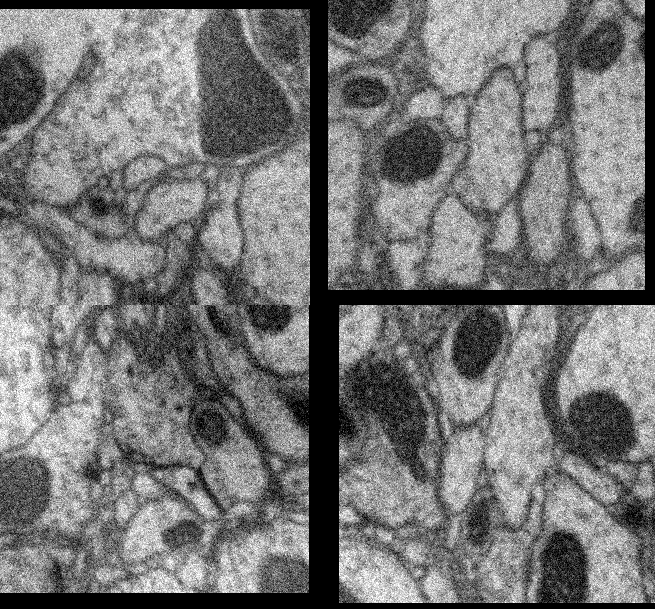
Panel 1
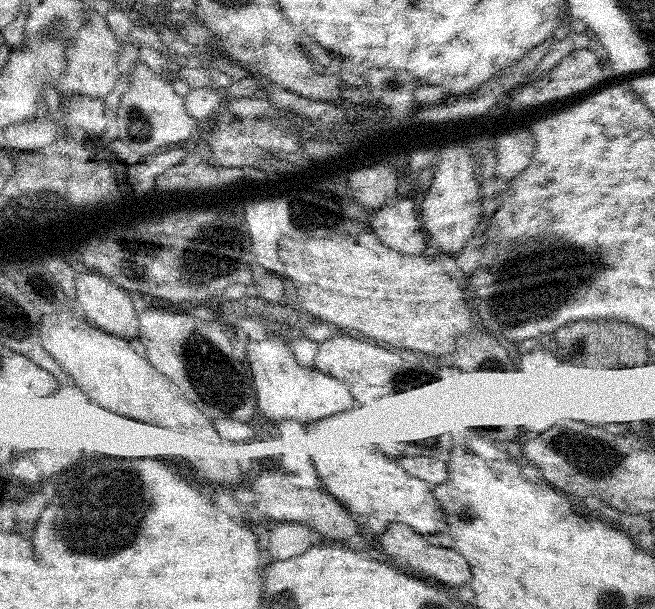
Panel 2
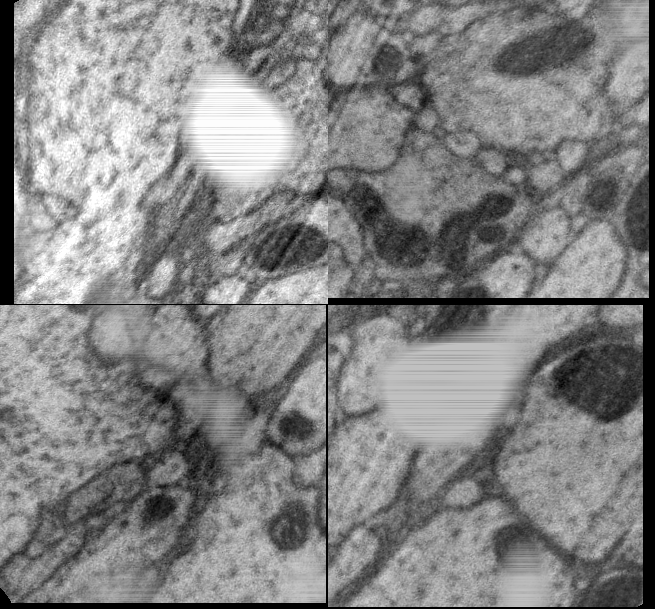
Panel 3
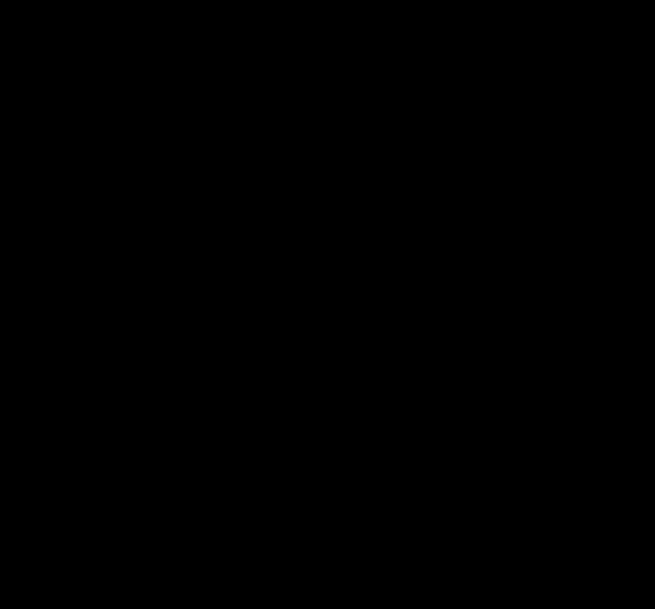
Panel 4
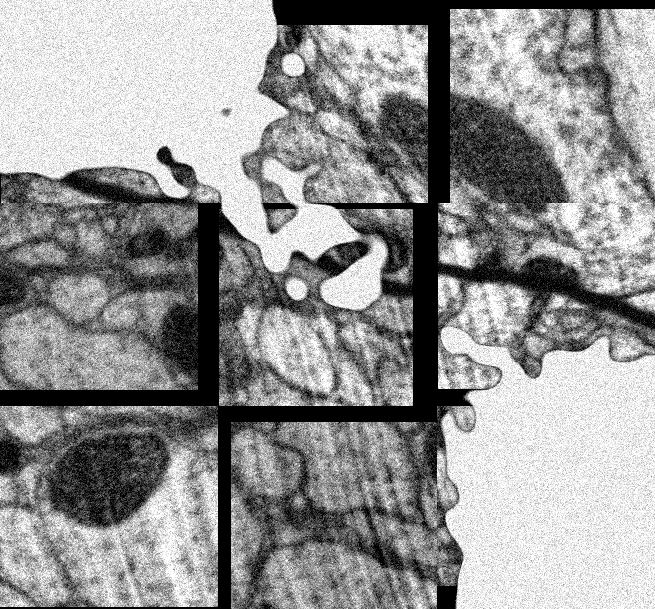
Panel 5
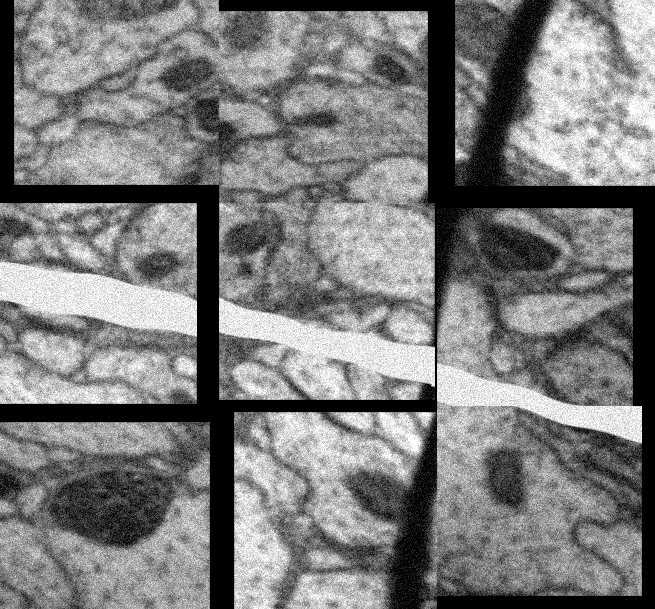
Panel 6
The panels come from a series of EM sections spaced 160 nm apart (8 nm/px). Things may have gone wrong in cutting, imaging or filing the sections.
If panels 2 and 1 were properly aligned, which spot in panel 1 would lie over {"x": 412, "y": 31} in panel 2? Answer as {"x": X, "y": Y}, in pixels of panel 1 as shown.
{"x": 23, "y": 337}

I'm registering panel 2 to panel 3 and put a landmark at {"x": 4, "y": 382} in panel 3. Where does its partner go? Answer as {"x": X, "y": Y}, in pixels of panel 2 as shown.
{"x": 646, "y": 160}

